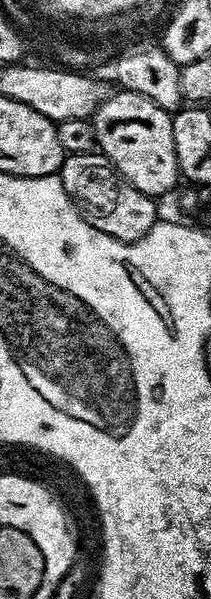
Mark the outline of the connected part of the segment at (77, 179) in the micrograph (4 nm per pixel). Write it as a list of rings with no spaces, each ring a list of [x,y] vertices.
[[[93,152],[67,155],[60,166],[59,175],[68,199],[91,226],[98,228],[98,232],[106,232],[106,236],[123,242],[137,242],[146,236],[146,232],[150,232],[150,228],[156,226],[157,199],[130,185],[103,154]]]

